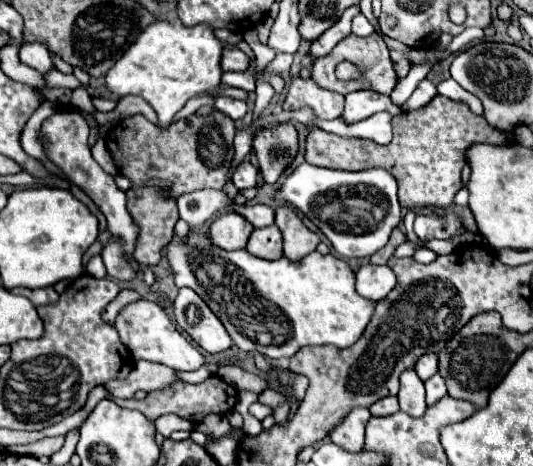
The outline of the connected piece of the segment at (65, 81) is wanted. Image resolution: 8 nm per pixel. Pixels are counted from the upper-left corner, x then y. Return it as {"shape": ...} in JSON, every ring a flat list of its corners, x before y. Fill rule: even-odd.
{"shape":[[52,69,50,73,46,73,44,79,46,79,46,83,52,85,52,87,68,87,68,89,72,89,72,91,74,91,76,87,82,87,82,83,80,83,74,75,64,75,64,73,60,73,58,69]]}

